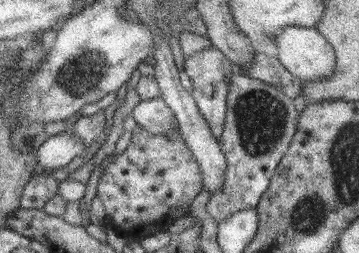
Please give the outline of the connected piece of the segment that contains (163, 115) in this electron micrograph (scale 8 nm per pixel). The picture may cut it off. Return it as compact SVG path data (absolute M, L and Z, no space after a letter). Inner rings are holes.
M160 97L139 99L129 115L133 117L136 124L145 128L149 134L165 134L165 136L177 134L176 119Z

